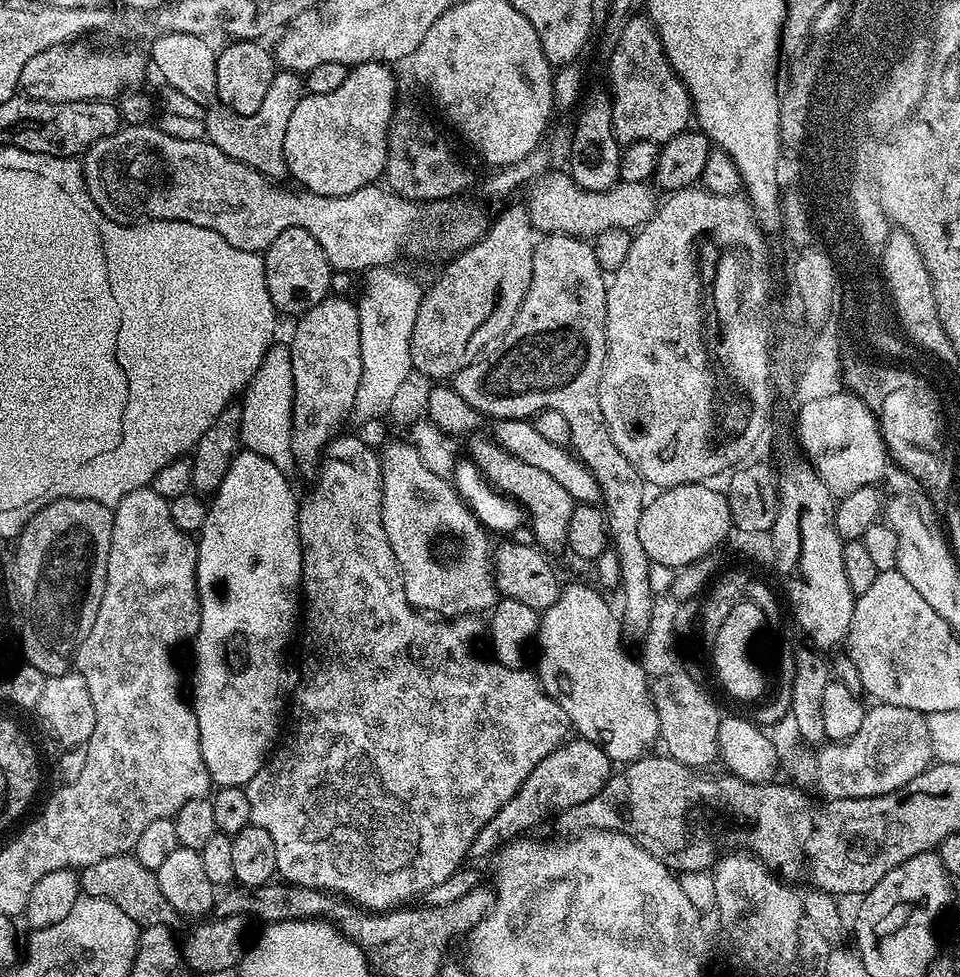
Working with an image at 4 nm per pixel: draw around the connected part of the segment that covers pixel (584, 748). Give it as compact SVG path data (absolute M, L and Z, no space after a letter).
M572 738L550 753L522 782L520 789L482 826L482 830L470 842L467 859L484 860L498 852L509 840L517 839L521 834L528 834L531 828L536 828L544 819L555 817L570 806L578 806L578 802L586 802L586 798L594 798L598 790L607 782L614 771L614 761L604 753L594 742L583 738Z

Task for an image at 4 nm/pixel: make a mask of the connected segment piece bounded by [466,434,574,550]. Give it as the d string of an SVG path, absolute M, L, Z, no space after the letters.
M476 434L467 441L466 452L471 461L476 464L478 471L488 480L497 491L511 497L521 505L526 513L527 527L532 529L535 543L543 549L564 548L567 545L567 530L570 527L570 518L574 501L570 494L550 474L530 466L530 462L522 462L514 454L510 454L491 435Z

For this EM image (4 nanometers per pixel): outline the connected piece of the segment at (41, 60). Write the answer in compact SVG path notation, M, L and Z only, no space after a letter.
M88 42L52 46L30 58L22 68L19 91L32 100L72 102L80 100L111 100L136 87L148 68L147 59L136 50L94 50Z

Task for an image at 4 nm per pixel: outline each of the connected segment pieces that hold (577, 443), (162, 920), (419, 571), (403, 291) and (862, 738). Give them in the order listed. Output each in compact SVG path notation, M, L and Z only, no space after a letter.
M564 232L544 234L537 239L530 290L526 290L526 298L522 298L522 306L510 330L506 330L503 338L496 341L487 355L451 377L450 384L458 394L462 394L462 398L466 398L466 402L470 402L470 406L477 408L485 417L492 416L496 420L526 420L535 418L547 408L561 409L570 426L571 447L580 461L592 471L600 486L602 508L607 519L612 522L636 522L642 518L646 503L646 481L634 462L630 462L630 458L614 446L614 438L606 426L600 405L600 383L608 353L606 310L610 297L606 273L600 267L595 247L587 239L580 239L579 235Z
M124 853L104 858L79 871L81 893L88 897L106 898L125 910L141 928L156 925L171 925L178 918L170 902L167 901L161 886L158 884L155 871L142 866L135 855Z
M407 439L390 441L384 449L379 449L378 455L382 470L382 526L400 567L406 598L417 610L436 618L487 613L498 599L494 544L488 541L489 530L465 504L455 487L426 466L418 450Z
M395 267L375 269L376 312L360 313L362 334L362 378L358 382L358 394L354 398L352 416L360 420L376 420L389 415L394 393L402 387L406 374L414 369L410 358L410 334L414 334L414 321L418 319L418 306L425 289L412 276L395 272Z
M873 703L864 713L862 726L848 740L825 743L825 748L817 750L804 760L804 772L812 779L812 784L827 799L870 798L886 795L904 788L910 781L926 771L934 760L934 745L928 729L925 713L906 710L902 706Z

